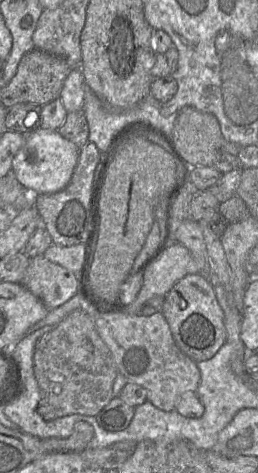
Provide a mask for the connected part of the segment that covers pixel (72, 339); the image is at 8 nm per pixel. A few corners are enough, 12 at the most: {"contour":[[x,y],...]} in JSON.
{"contour":[[85,308],[37,341],[37,411],[95,417],[119,372]]}

